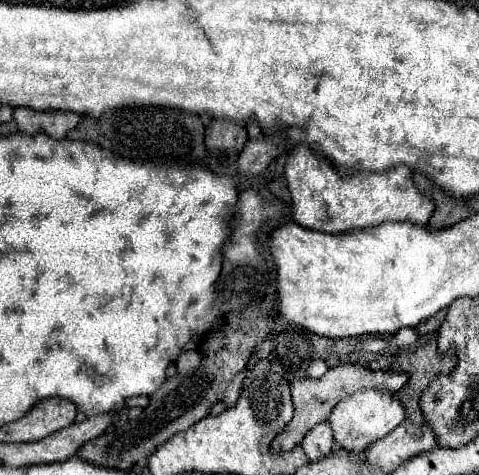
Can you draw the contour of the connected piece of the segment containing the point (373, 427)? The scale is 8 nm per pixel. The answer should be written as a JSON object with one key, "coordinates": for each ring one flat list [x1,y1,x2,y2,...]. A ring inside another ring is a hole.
{"coordinates":[[369,388,355,392,353,396,347,396,341,400,329,414,329,424,335,436,335,442,345,448,347,452,363,452,371,442,377,438,387,436,395,426,399,426,405,420,405,410,397,398,393,398,391,392,379,390,379,388]]}

